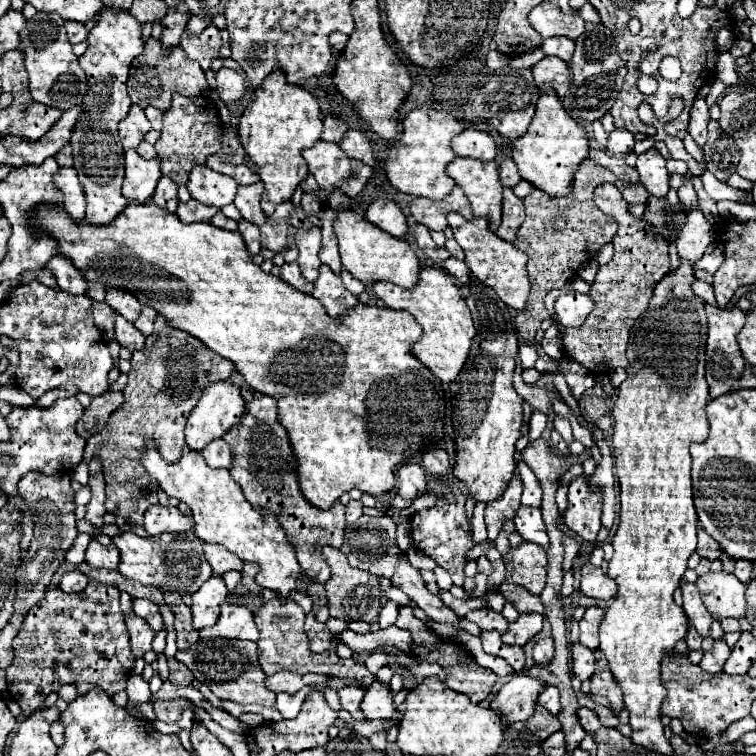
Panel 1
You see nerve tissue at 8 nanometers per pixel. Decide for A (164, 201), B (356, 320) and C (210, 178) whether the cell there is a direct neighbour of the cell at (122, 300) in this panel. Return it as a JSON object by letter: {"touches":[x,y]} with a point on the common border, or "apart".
{"A":"apart","B":{"touches":[128,292]},"C":"apart"}

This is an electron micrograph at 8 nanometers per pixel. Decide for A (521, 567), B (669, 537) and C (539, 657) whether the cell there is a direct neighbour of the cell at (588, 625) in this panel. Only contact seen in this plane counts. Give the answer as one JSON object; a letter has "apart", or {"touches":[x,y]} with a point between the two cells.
{"A":"apart","B":{"touches":[598,632]},"C":"apart"}

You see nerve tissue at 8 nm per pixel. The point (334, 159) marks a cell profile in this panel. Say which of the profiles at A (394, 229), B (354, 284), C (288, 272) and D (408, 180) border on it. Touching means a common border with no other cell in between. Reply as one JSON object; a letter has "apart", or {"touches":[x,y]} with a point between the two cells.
{"A":"apart","B":"apart","C":"apart","D":"apart"}

